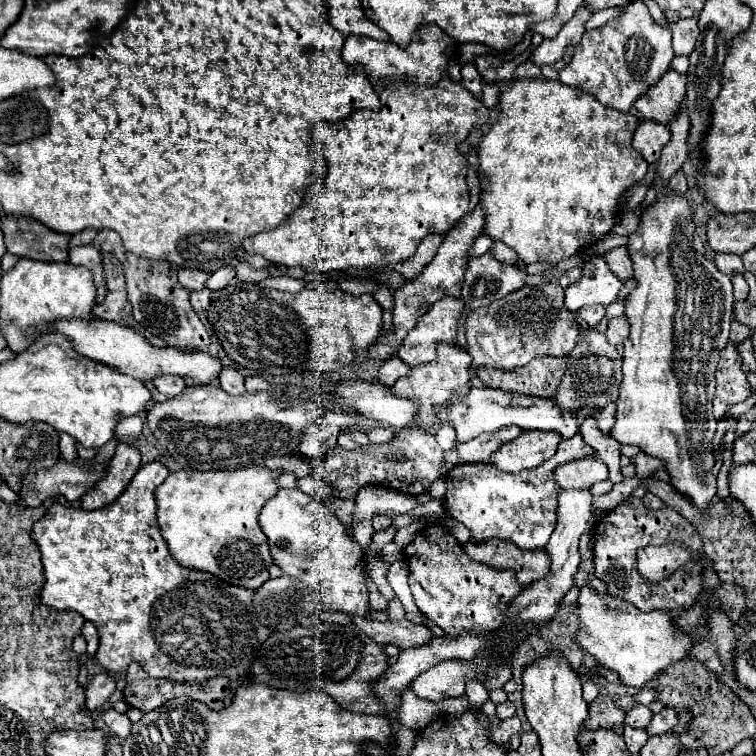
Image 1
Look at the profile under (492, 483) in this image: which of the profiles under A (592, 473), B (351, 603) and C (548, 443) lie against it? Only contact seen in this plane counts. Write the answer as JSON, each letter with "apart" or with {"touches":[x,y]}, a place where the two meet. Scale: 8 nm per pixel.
{"A":{"touches":[565,463]},"B":"apart","C":{"touches":[525,468]}}

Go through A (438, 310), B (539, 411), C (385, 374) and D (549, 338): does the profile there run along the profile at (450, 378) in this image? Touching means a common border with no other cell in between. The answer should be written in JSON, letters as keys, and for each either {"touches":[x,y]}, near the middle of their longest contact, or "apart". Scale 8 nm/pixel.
{"A":{"touches":[436,353]},"B":{"touches":[448,403]},"C":{"touches":[402,377]},"D":{"touches":[471,358]}}

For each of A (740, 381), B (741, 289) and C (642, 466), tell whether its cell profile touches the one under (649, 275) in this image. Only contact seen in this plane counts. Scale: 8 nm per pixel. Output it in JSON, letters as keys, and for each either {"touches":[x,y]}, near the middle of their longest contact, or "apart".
{"A":{"touches":[714,381]},"B":{"touches":[732,289]},"C":{"touches":[653,457]}}

